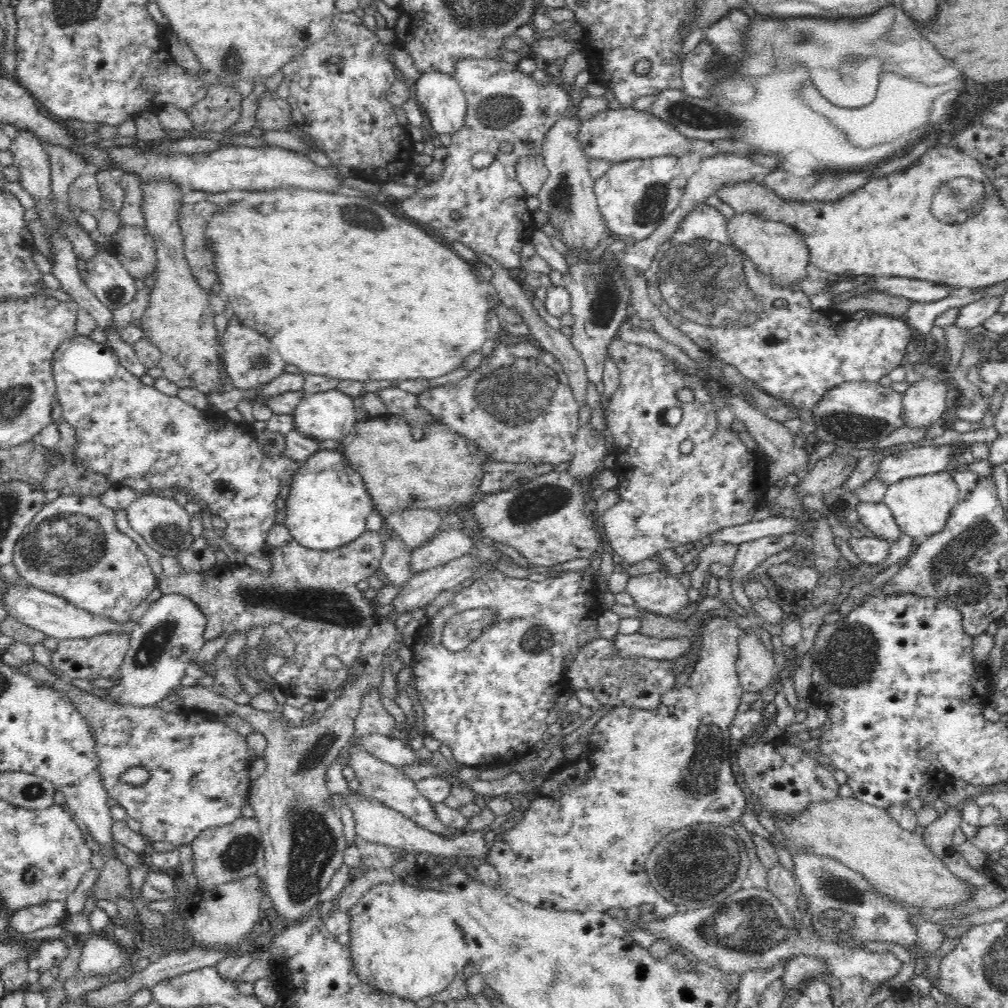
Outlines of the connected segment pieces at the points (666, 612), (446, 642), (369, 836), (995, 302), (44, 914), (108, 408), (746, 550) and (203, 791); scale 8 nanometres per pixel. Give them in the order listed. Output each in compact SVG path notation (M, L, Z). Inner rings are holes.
M669 571L630 577L625 591L632 596L637 609L663 617L672 617L690 604L688 589Z
M476 608L456 613L446 622L443 634L443 646L452 653L465 651L476 641L485 629L494 624L496 613L488 608Z
M343 761L336 762L328 768L326 772L326 787L333 794L341 794L341 798L347 802L347 805L353 810L355 818L355 831L359 838L368 840L370 843L380 844L382 846L393 846L401 848L405 852L415 852L415 854L426 853L441 856L441 858L470 857L478 858L482 862L487 858L489 849L484 841L484 831L478 830L474 833L455 833L453 836L440 836L434 834L421 826L418 826L413 820L406 818L401 812L386 806L378 799L367 797L362 791L355 791L348 785L348 780L342 773Z
M1001 296L980 297L978 300L958 308L958 318L952 325L956 325L966 332L966 329L982 325L987 318L996 314L1000 304L1002 304Z
M50 901L49 903L21 908L9 918L11 932L22 935L28 932L36 932L40 928L59 926L68 918L64 901Z
M76 335L62 342L53 354L51 365L55 383L57 384L56 396L62 406L62 419L68 422L68 424L71 424L76 431L75 456L84 466L89 470L106 475L108 480L114 485L132 487L140 495L144 492L155 492L156 490L174 488L175 486L178 486L180 489L185 488L188 492L196 495L196 498L200 498L207 504L212 514L219 515L220 518L226 520L227 528L224 529L225 535L223 537L236 550L242 552L245 556L257 550L265 550L268 546L266 544L268 533L275 525L277 519L281 517L276 509L274 500L278 498L282 484L290 485L294 472L300 468L300 463L294 462L284 454L278 454L271 449L260 448L258 443L256 443L256 439L252 438L248 432L245 432L242 426L238 426L236 422L228 420L225 415L213 413L208 408L198 410L198 408L194 408L194 406L182 401L177 396L160 393L155 387L143 384L137 376L134 376L126 367L122 366L122 363L118 360L118 356L116 356L116 353L110 347L106 344L102 345L95 342L89 336Z
M788 533L782 536L765 536L758 540L742 543L739 545L736 560L730 566L727 575L729 575L730 580L742 581L766 558L780 554L782 550L792 548L796 542L798 542L797 536L794 533Z
M38 662L20 666L20 671L48 687L58 689L76 710L88 721L91 733L96 740L98 772L110 800L116 800L125 808L127 816L141 824L141 834L151 842L170 842L177 848L192 844L192 840L206 828L216 828L232 824L242 816L242 804L250 803L250 788L253 781L248 773L253 759L249 756L246 738L207 713L198 710L180 709L178 712L166 712L160 707L138 707L133 704L120 704L108 701L85 692L66 680L61 680L54 672ZM142 766L150 771L150 780L144 786L130 786L120 780L128 768Z

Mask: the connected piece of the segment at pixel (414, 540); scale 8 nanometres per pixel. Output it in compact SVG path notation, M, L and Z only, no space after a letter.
M404 508L402 512L390 512L383 524L390 525L398 536L413 550L426 544L442 526L442 514L429 508Z

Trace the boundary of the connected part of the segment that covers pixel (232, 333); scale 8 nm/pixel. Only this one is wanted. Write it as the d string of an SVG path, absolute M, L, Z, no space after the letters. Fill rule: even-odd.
M232 318L226 327L225 333L221 338L222 358L226 365L226 376L230 377L228 387L248 390L257 386L264 386L274 380L277 376L284 373L287 362L280 356L278 347L268 337L255 331Z

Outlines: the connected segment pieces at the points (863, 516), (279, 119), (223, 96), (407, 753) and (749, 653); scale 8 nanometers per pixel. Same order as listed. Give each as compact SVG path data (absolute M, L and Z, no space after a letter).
M883 500L877 503L859 502L857 512L859 522L878 538L892 544L903 535L890 507Z
M266 90L257 105L255 118L264 129L287 131L294 124L290 103L280 98L276 90Z
M210 84L206 98L196 102L187 116L197 131L222 133L240 120L242 100L240 93L232 87Z
M368 733L359 739L360 747L370 753L374 759L398 768L418 766L415 761L420 759L419 755L410 746L404 744L401 737L394 738L391 735Z
M744 631L739 637L740 656L736 668L740 685L748 693L760 693L773 680L775 654L766 650L759 637Z

